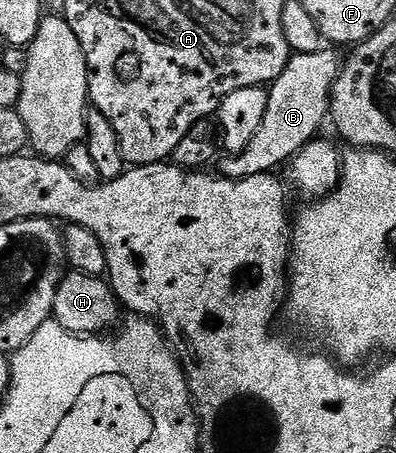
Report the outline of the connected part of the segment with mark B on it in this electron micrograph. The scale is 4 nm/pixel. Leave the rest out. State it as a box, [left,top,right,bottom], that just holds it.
[219,48,342,178]

